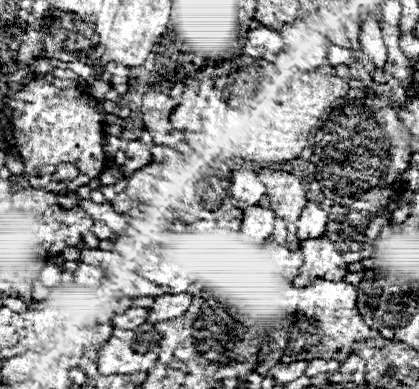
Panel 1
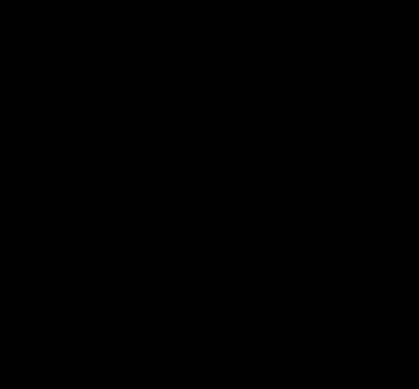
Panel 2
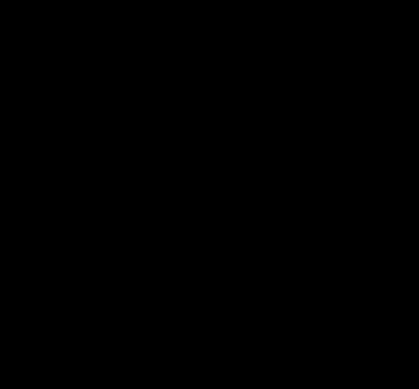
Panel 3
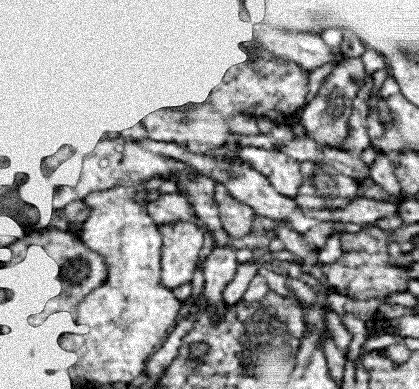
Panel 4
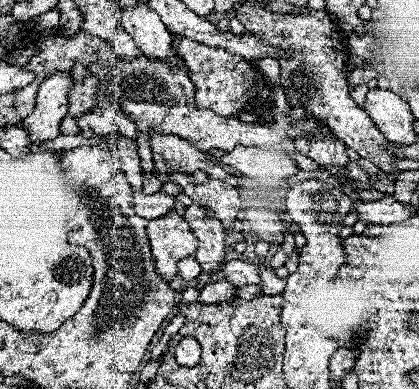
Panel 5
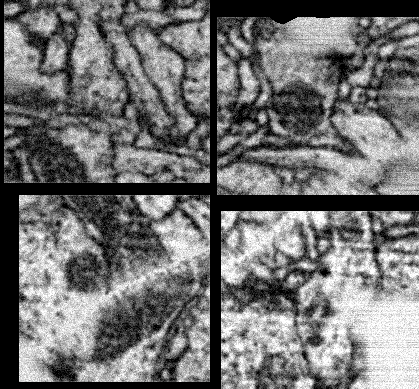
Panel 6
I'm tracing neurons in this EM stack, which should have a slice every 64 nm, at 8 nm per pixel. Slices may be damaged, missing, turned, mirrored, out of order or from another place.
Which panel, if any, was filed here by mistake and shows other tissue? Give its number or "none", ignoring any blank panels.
1

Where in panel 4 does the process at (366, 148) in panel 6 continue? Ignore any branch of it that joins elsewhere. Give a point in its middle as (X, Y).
(415, 126)

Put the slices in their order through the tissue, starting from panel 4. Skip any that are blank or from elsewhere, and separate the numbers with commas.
4, 5, 6

